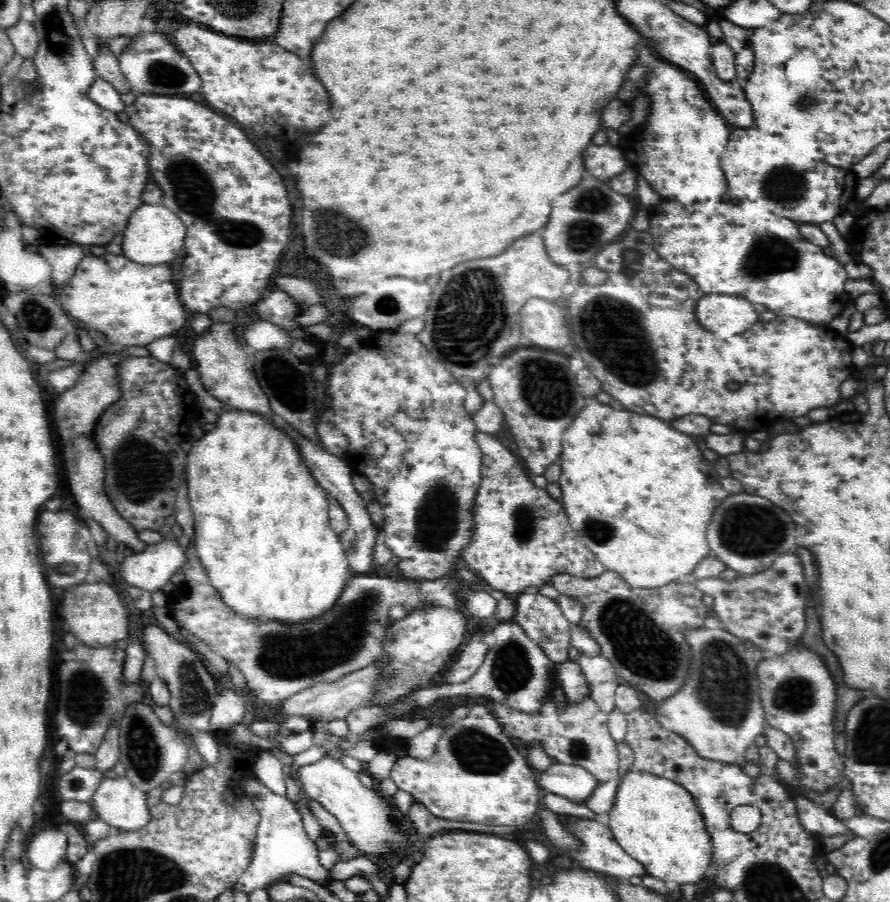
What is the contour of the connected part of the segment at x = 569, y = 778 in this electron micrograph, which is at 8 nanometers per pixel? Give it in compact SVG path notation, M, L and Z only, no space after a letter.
M556 763L541 772L539 782L542 790L569 798L576 804L584 804L588 798L592 797L596 786L601 784L582 766Z

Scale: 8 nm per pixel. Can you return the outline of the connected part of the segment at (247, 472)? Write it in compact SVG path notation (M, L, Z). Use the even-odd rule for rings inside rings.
M224 410L217 419L216 427L212 432L204 434L192 448L192 452L188 454L188 476L186 476L188 486L188 497L191 510L194 514L192 522L194 523L195 533L192 536L192 545L194 553L198 556L201 566L212 582L214 588L218 590L220 598L226 606L230 606L238 616L251 618L252 620L277 620L278 622L287 622L288 624L296 624L296 622L308 622L308 620L316 620L322 614L326 614L338 600L338 596L343 593L344 586L350 580L352 572L346 557L346 550L341 545L340 537L329 527L329 502L328 494L308 472L304 470L304 462L301 461L300 454L296 454L296 446L292 446L290 438L284 438L284 434L280 434L280 430L276 430L272 426L272 422L264 422L264 418L256 418L256 414L244 414L244 410ZM212 522L216 522L216 526L220 526L220 522L224 522L226 530L206 530L202 526L212 526Z

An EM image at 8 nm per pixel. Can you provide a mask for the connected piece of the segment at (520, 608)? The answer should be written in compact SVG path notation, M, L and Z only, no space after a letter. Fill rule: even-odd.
M522 592L518 593L515 605L516 610L513 620L526 631L526 634L534 641L534 644L537 644L546 653L546 656L556 664L568 661L571 627L574 624L564 617L557 600L548 598L540 593Z

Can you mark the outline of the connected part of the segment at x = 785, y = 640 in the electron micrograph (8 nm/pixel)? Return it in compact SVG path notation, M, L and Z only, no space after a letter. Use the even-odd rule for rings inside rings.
M782 554L768 570L758 574L741 574L732 582L719 576L696 579L692 574L688 574L686 580L702 593L713 596L710 614L719 618L722 628L763 649L766 657L781 655L798 646L806 630L808 586L804 582L804 568L796 554Z

